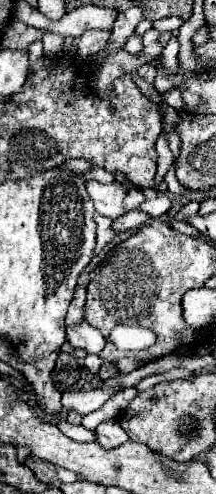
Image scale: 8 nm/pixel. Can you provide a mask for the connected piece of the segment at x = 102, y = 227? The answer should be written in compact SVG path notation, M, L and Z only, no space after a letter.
M100 213L94 215L94 221L98 225L98 229L96 229L96 249L94 249L94 255L98 255L102 251L102 247L116 235L116 231L110 227L112 221L108 217L100 215Z

